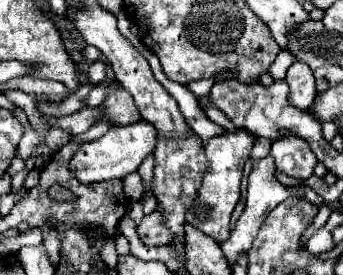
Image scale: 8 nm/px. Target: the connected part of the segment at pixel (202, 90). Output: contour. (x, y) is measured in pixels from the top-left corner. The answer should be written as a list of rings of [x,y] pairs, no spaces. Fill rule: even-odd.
[[[201,79],[187,84],[187,88],[196,96],[196,98],[200,98],[208,95],[213,85],[214,81],[211,79]]]

